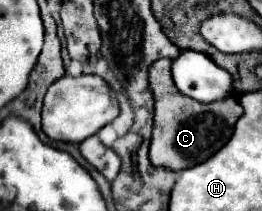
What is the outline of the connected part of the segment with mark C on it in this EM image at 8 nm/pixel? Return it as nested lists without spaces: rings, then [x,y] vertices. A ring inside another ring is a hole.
[[[158,59],[148,69],[148,83],[154,95],[154,127],[148,157],[154,167],[182,171],[206,161],[228,143],[234,133],[234,123],[242,115],[242,107],[236,97],[226,97],[214,103],[200,103],[180,95],[170,75],[170,63],[170,59]]]

